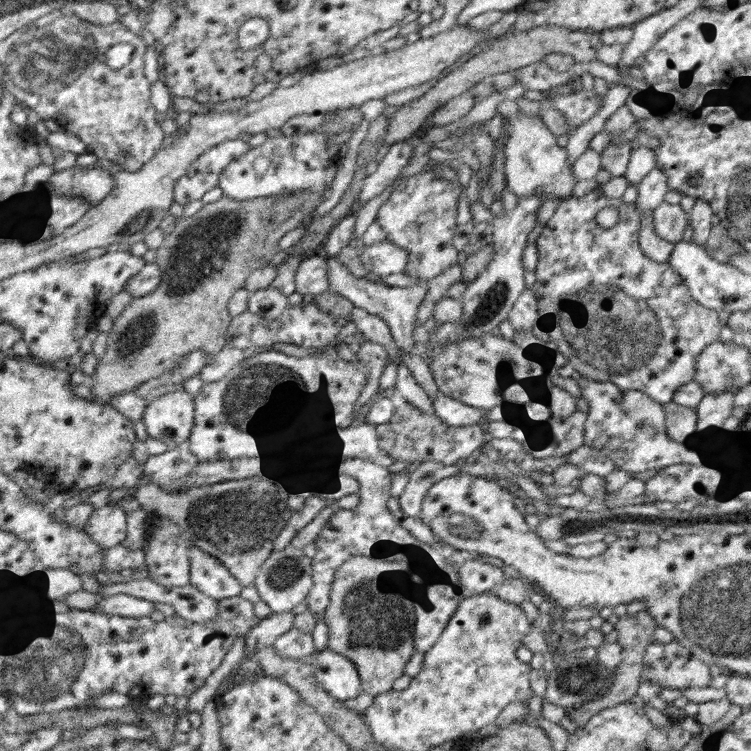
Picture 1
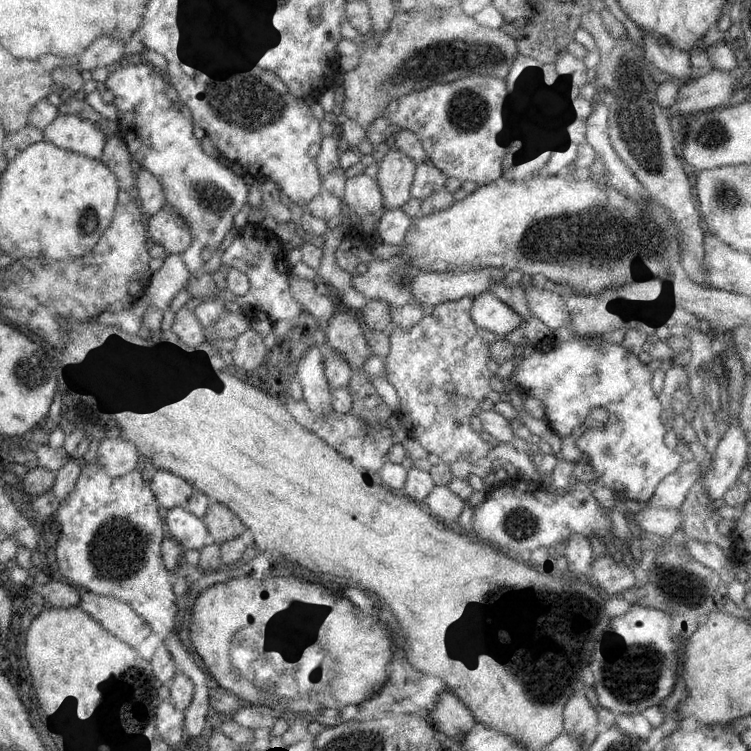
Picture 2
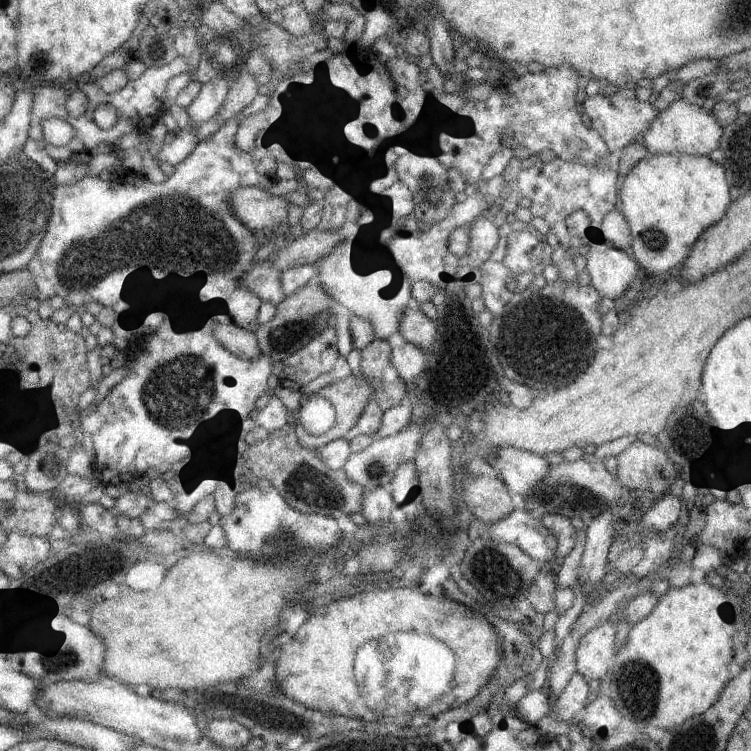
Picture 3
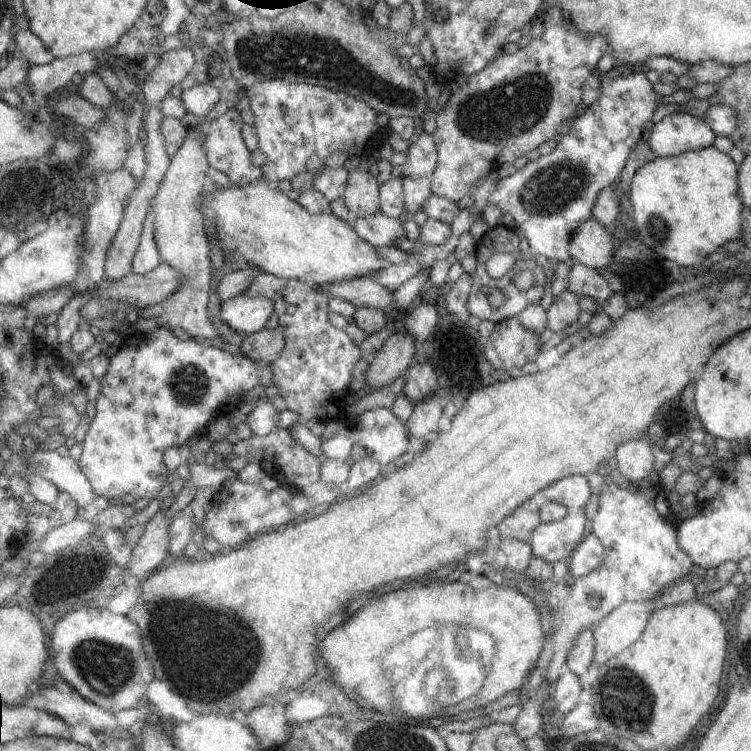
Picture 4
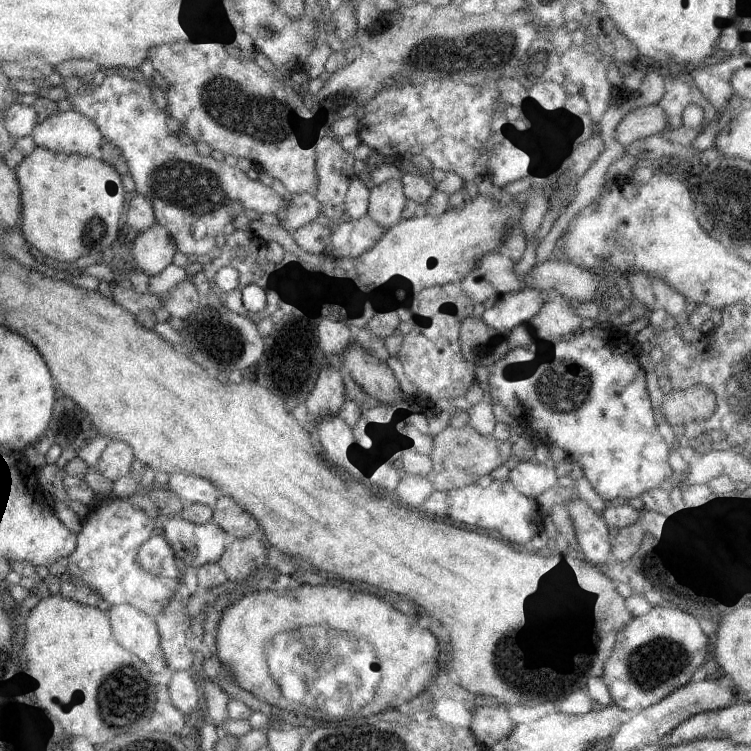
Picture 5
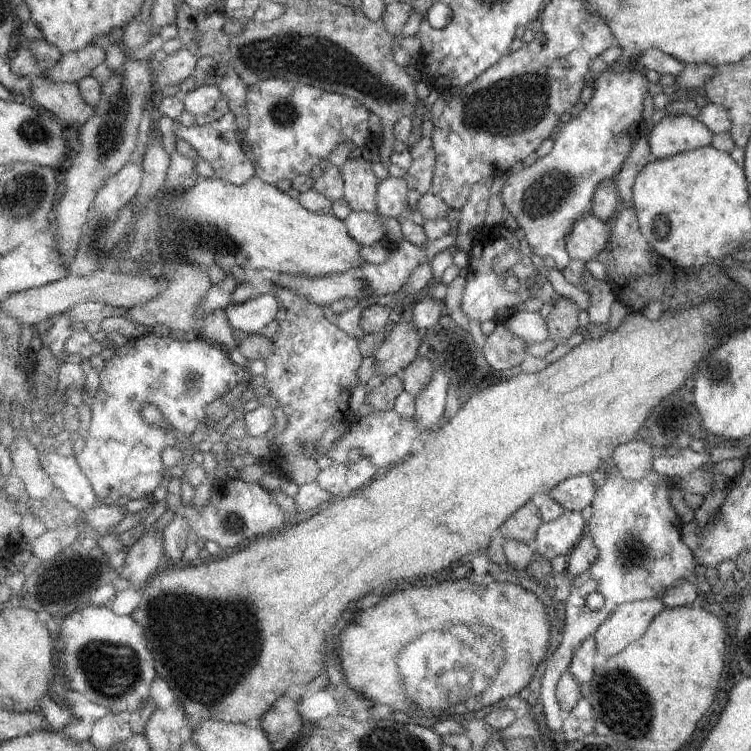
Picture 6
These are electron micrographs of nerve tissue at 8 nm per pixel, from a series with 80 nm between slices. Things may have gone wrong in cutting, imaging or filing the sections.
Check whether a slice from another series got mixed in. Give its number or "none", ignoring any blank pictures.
1

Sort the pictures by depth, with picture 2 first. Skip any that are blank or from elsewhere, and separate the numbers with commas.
2, 6, 4, 5, 3

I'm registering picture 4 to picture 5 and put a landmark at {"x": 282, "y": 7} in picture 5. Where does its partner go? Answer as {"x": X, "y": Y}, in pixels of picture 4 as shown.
{"x": 468, "y": 7}

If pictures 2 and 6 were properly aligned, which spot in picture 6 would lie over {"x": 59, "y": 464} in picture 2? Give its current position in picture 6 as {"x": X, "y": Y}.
{"x": 690, "y": 467}

